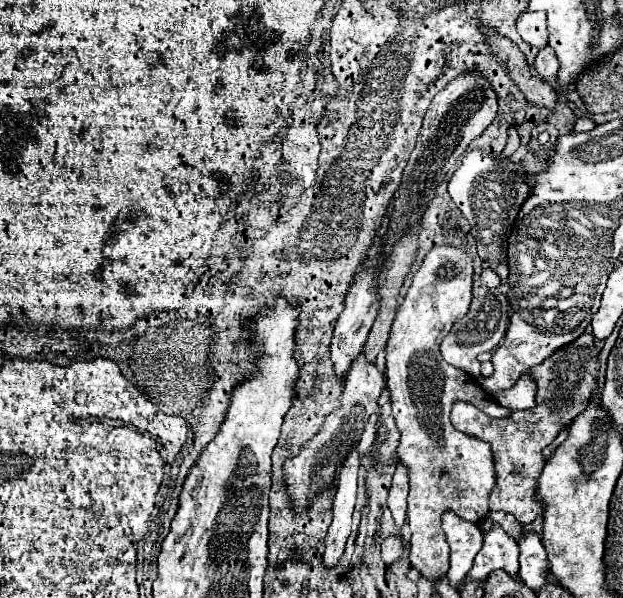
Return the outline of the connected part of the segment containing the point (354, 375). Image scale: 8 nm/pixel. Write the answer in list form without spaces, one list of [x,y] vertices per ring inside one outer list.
[[[360,354],[352,362],[350,372],[346,374],[346,388],[344,388],[344,394],[340,396],[342,406],[326,418],[326,424],[322,426],[322,430],[308,444],[302,446],[300,454],[292,460],[286,460],[286,464],[284,464],[284,476],[286,476],[286,484],[288,484],[288,494],[292,496],[292,502],[294,502],[292,504],[294,512],[298,512],[298,514],[306,512],[310,500],[316,494],[320,494],[324,490],[324,486],[328,486],[332,480],[336,480],[338,470],[344,464],[344,458],[346,458],[350,446],[360,440],[370,414],[376,412],[376,408],[378,408],[376,400],[378,400],[378,394],[382,388],[384,388],[384,372],[380,372],[374,362],[366,360],[366,356]]]

